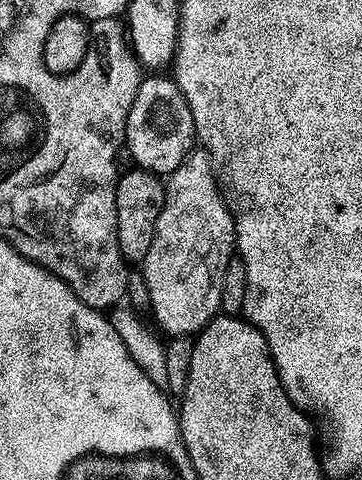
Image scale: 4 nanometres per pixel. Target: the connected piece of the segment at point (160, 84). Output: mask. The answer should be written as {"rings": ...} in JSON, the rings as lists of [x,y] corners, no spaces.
{"rings":[[[142,77],[139,88],[135,92],[135,100],[131,104],[131,112],[125,125],[125,141],[127,154],[134,158],[140,169],[150,174],[168,176],[194,149],[197,133],[191,116],[191,108],[183,96],[183,92],[172,77]]]}

